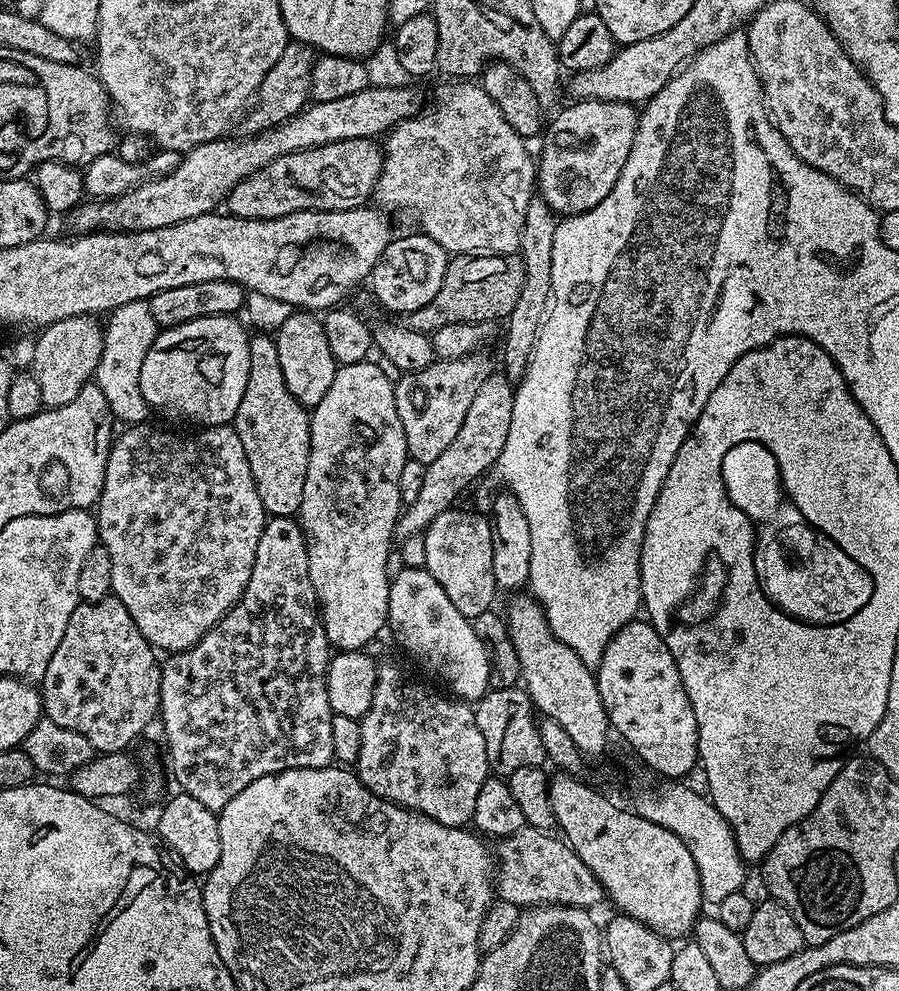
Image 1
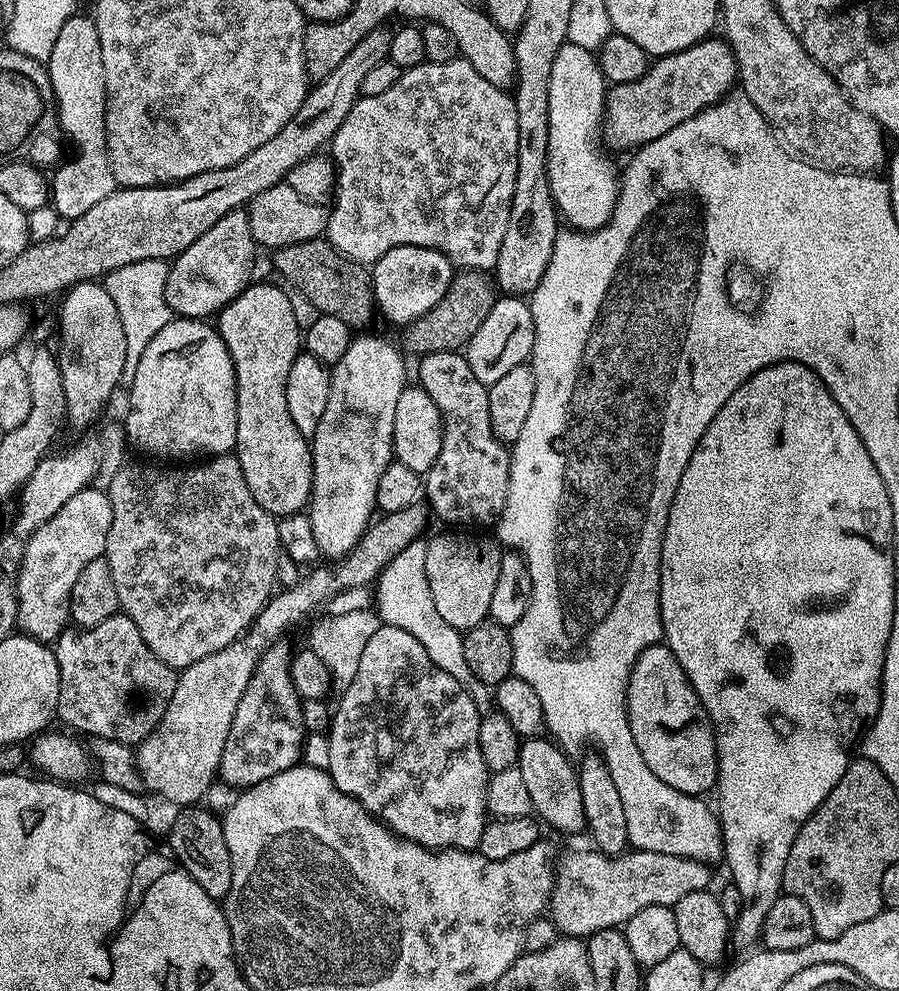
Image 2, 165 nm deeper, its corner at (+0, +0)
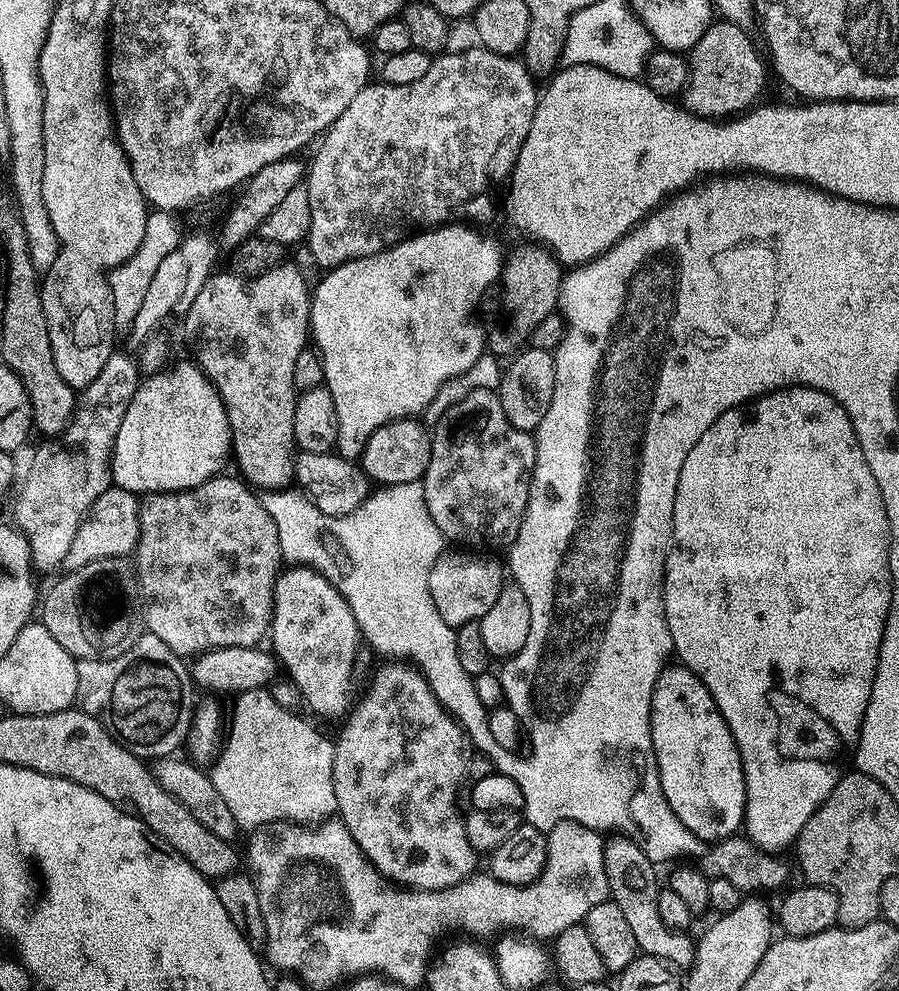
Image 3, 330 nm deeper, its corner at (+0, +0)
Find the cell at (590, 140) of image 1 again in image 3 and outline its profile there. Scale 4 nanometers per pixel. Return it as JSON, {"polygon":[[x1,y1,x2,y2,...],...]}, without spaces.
{"polygon":[[720,18,715,22,708,25,708,29,702,34,702,38,698,38,696,45,690,49,690,55,687,57,688,61,688,85,685,86,682,93,683,107,687,108,689,112,694,113,696,116,703,116,705,118,732,118,737,114,744,114,749,111,757,103,756,100,760,96,760,91,764,88,764,68,766,72,766,64,760,61,760,56,756,53,756,48,752,45,752,40,748,37,749,33,745,29,734,26,728,20]]}

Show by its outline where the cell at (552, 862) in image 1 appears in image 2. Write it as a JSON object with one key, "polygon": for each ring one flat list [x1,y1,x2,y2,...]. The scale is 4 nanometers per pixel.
{"polygon":[[595,850,589,852,568,852,559,857,554,872,550,918,556,923,557,933,568,938,587,938,596,931,606,928,620,928,646,906,666,906,672,908,686,894,705,891,712,880,713,869,703,860,682,858,678,854,658,854,657,852,625,851,618,856,606,856]]}

